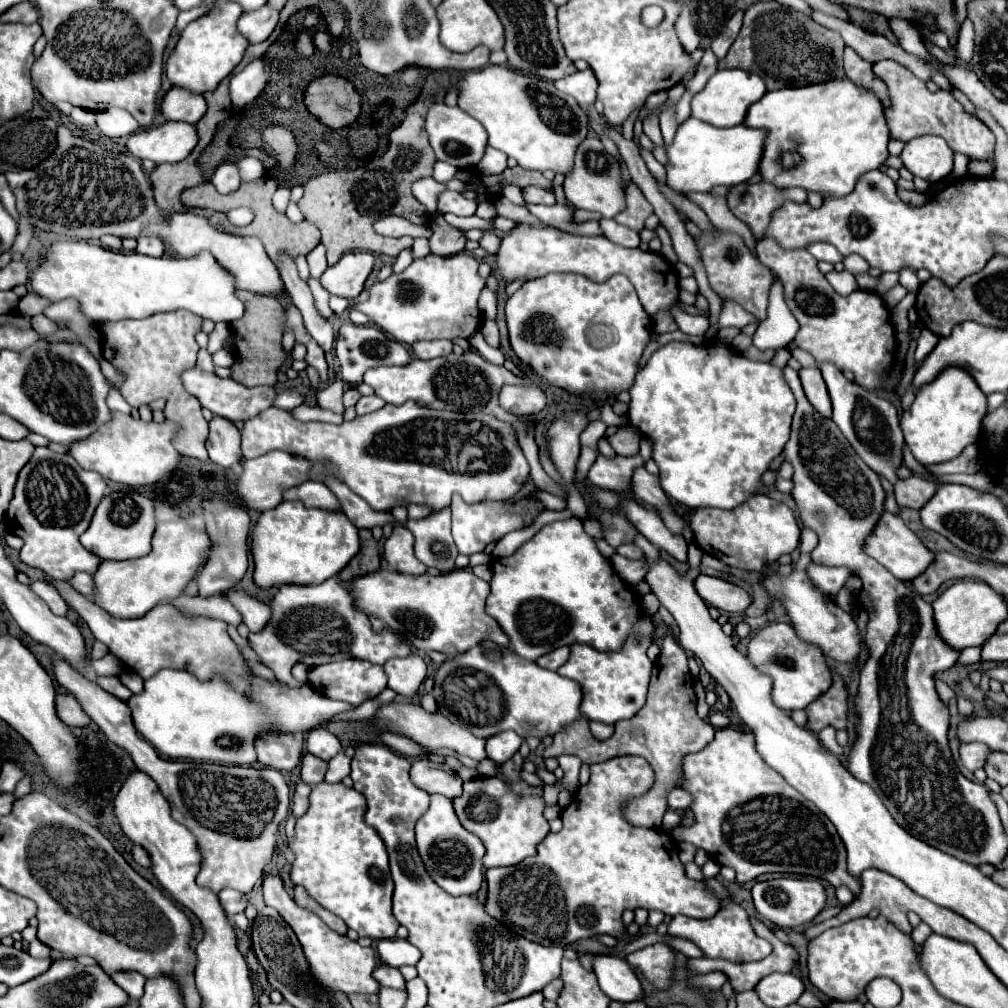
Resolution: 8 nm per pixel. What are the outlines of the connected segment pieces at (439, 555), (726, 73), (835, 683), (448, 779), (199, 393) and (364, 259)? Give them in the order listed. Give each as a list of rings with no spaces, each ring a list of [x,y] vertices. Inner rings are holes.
[[[450,508],[438,510],[436,514],[430,514],[430,516],[422,518],[422,520],[408,520],[408,522],[406,522],[406,528],[414,534],[414,538],[416,538],[416,544],[414,544],[416,558],[418,558],[426,568],[438,568],[442,574],[456,570],[456,568],[454,568],[454,560],[456,560],[456,556],[458,556],[458,550],[456,550],[456,546],[454,546],[452,534],[450,534]]]
[[[718,70],[708,84],[704,86],[702,92],[698,92],[692,98],[692,118],[698,118],[706,124],[712,124],[716,128],[730,128],[742,124],[748,108],[758,102],[766,94],[764,80],[758,74],[744,72],[744,70]]]
[[[832,674],[830,690],[806,708],[806,716],[806,728],[812,732],[820,732],[826,726],[832,726],[834,730],[846,730],[848,690],[838,674]]]
[[[418,758],[410,768],[410,780],[428,794],[456,798],[462,794],[462,780],[452,770],[442,770],[428,758]]]
[[[194,366],[186,372],[182,372],[182,384],[184,388],[196,396],[202,404],[202,408],[208,408],[212,414],[222,416],[230,422],[246,422],[248,418],[260,414],[260,410],[266,410],[272,406],[272,400],[276,396],[276,390],[270,386],[260,386],[260,388],[246,388],[232,378],[218,378],[216,374],[204,372],[200,366]]]
[[[346,252],[336,266],[320,276],[320,284],[334,296],[354,300],[362,292],[374,260],[370,252]]]

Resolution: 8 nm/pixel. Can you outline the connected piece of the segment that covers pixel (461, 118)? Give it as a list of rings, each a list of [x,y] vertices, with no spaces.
[[[438,102],[438,104],[432,104],[428,108],[428,114],[426,114],[426,134],[428,134],[428,140],[430,140],[430,146],[436,154],[436,160],[442,160],[442,162],[448,162],[460,170],[464,168],[474,168],[482,154],[484,154],[484,148],[486,148],[486,130],[484,126],[468,116],[466,112],[462,112],[458,106],[450,108],[446,106],[444,102]]]

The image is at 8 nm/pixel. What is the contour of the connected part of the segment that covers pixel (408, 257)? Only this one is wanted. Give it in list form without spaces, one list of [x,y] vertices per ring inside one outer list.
[[[406,248],[406,250],[402,250],[402,252],[398,254],[398,258],[396,258],[394,266],[392,266],[392,272],[394,272],[394,274],[402,272],[410,262],[412,262],[412,250],[410,250],[410,248]]]

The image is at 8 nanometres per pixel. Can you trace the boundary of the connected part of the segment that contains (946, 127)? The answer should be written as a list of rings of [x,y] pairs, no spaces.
[[[880,60],[872,66],[872,70],[888,86],[888,96],[892,106],[890,110],[886,110],[886,124],[890,128],[890,138],[900,142],[910,142],[912,138],[932,134],[944,138],[952,152],[960,152],[980,160],[988,158],[994,152],[994,134],[990,132],[990,128],[984,122],[968,116],[952,94],[928,92],[922,80],[912,76],[904,66],[900,66],[894,60]]]

